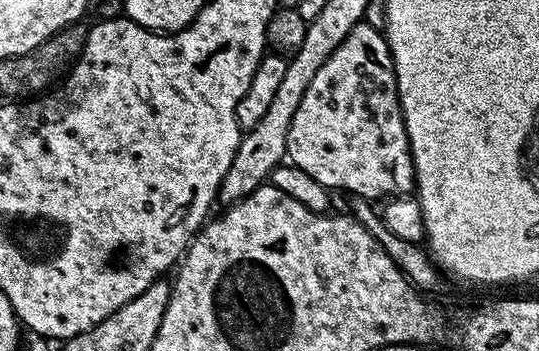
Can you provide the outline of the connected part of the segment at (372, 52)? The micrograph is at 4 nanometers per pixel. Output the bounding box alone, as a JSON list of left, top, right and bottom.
[286,20,415,200]

